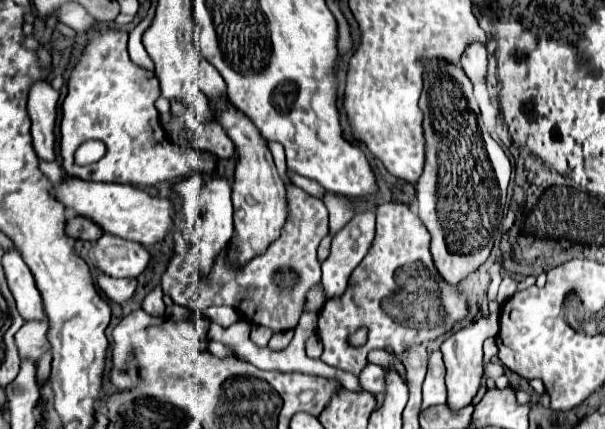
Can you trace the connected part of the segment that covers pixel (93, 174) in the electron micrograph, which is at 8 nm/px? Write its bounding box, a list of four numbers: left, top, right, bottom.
[59,27,215,187]

